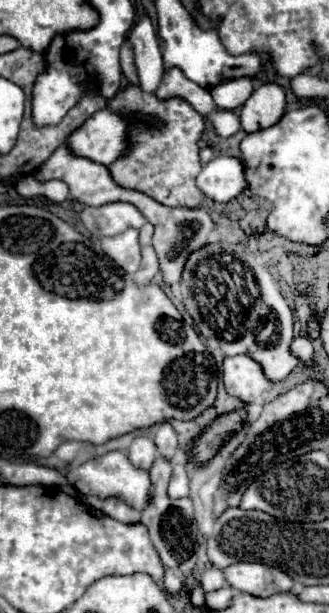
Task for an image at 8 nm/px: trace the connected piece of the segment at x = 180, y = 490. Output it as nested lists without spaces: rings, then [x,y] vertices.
[[[174,466],[170,486],[168,486],[168,496],[170,498],[188,496],[188,474],[186,474],[184,466]]]

